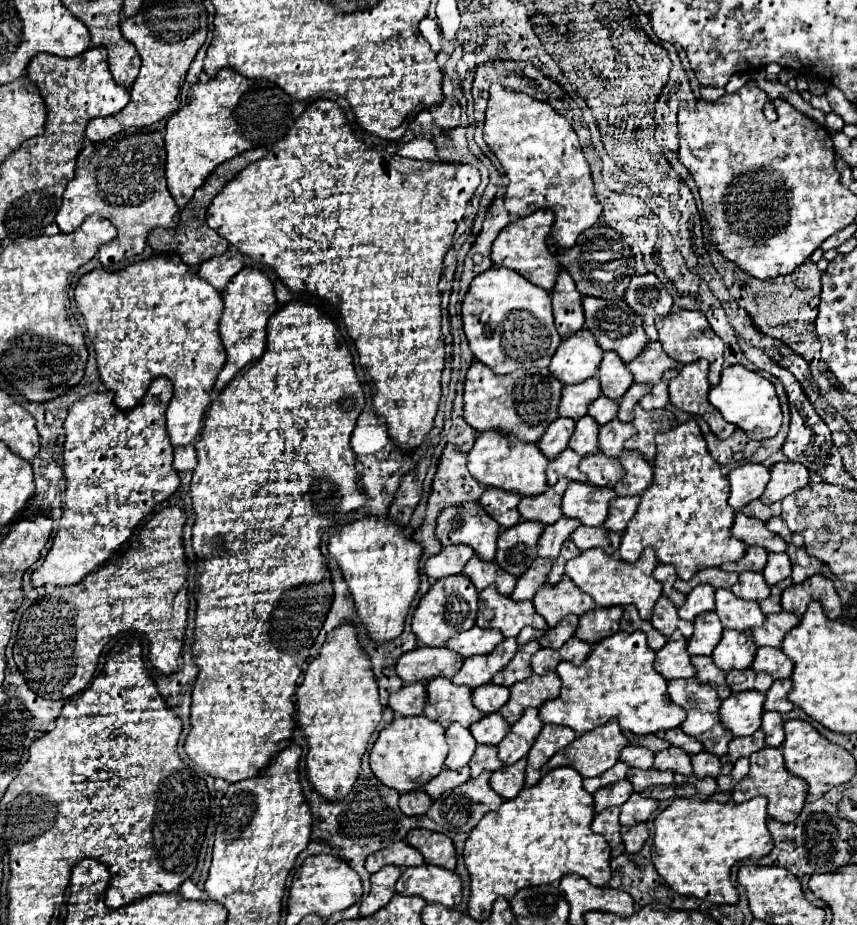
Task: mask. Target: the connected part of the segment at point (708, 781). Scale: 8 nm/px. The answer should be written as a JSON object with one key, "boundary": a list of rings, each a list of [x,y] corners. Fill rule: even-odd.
{"boundary":[[[709,776],[705,778],[698,778],[698,780],[694,782],[694,786],[698,788],[698,792],[704,792],[706,796],[712,796],[712,794],[718,790],[716,779]]]}

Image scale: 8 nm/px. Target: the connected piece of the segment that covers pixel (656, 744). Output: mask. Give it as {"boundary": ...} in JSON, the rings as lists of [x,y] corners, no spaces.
{"boundary":[[[650,734],[650,736],[642,736],[642,738],[636,736],[636,738],[632,740],[632,744],[642,744],[644,748],[648,748],[648,750],[652,750],[652,752],[660,752],[660,750],[664,750],[664,748],[670,746],[666,740],[660,740],[660,738],[654,736],[654,734]]]}

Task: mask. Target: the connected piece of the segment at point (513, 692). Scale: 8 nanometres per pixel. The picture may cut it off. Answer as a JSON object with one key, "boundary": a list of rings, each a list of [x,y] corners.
{"boundary":[[[546,672],[544,676],[532,674],[528,680],[522,680],[510,688],[510,700],[502,706],[500,714],[508,720],[508,724],[516,724],[526,708],[530,708],[530,706],[540,708],[540,704],[544,704],[544,700],[554,700],[558,694],[560,694],[560,678],[556,676],[556,672]]]}

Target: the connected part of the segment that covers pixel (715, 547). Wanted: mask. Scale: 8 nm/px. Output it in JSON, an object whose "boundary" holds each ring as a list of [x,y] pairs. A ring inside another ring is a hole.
{"boundary":[[[696,420],[658,434],[656,448],[658,454],[652,462],[654,482],[642,492],[638,510],[622,534],[622,560],[636,562],[642,550],[652,546],[656,548],[658,560],[676,566],[676,574],[682,580],[690,580],[698,570],[740,560],[746,552],[746,544],[736,540],[730,532],[736,514],[734,508],[728,506],[730,484],[720,464],[708,454]]]}

